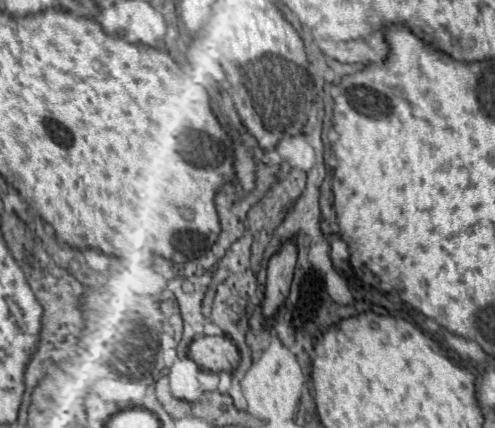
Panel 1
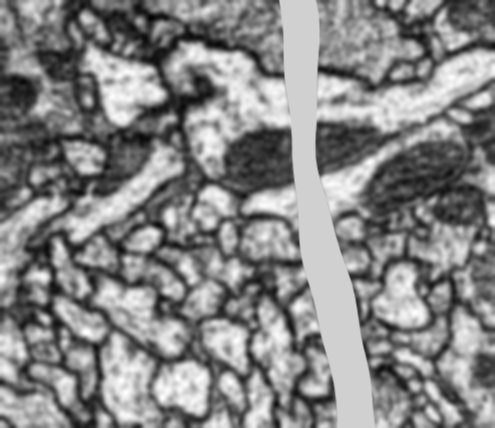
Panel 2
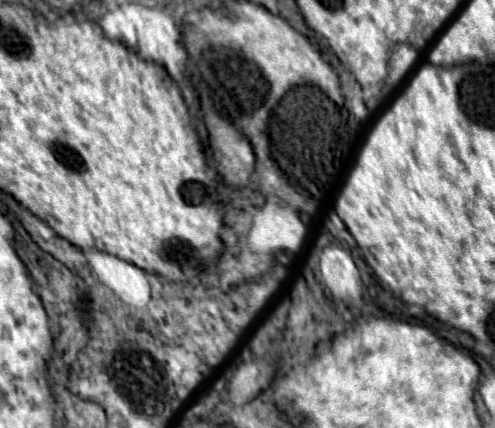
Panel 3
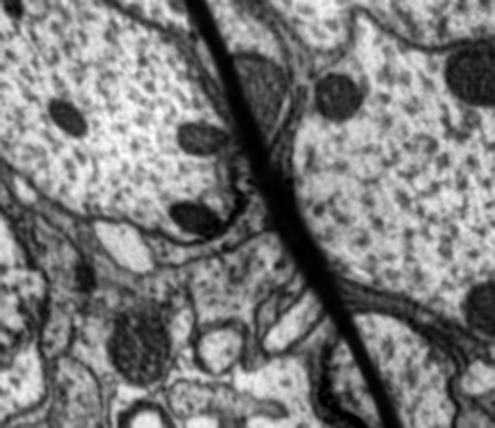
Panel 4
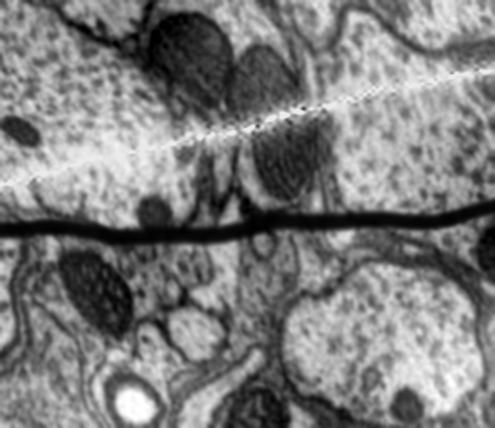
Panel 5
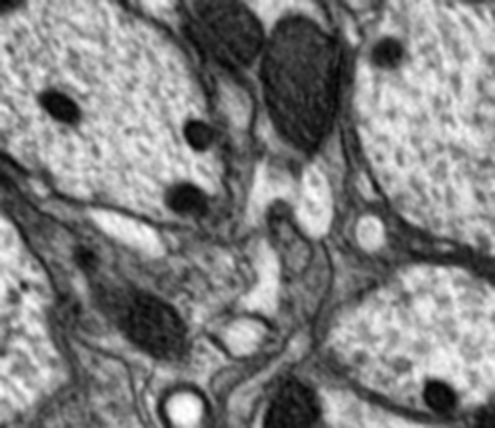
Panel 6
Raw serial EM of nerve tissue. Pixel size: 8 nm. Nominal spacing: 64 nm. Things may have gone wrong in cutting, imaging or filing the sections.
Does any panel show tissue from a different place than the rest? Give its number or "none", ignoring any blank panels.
2

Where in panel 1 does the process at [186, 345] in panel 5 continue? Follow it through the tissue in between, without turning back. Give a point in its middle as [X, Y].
[211, 354]

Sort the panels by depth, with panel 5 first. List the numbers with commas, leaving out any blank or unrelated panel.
5, 6, 3, 4, 1

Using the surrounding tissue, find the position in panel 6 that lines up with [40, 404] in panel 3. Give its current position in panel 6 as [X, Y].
[61, 363]

